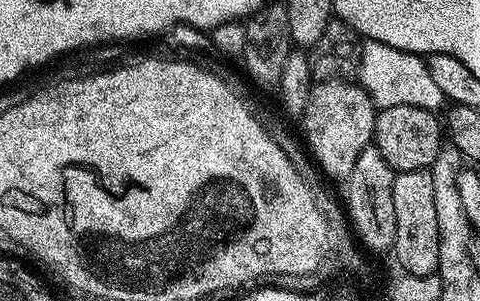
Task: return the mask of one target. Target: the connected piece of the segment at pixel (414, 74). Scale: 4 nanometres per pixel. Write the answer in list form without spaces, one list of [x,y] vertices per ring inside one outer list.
[[[365,40],[362,43],[361,60],[356,66],[355,76],[378,109],[391,106],[419,106],[429,112],[437,112],[440,104],[446,103],[443,90],[435,86],[435,81],[431,79],[431,70],[427,70],[422,57],[415,52],[397,50],[395,46],[387,46],[383,42]]]

